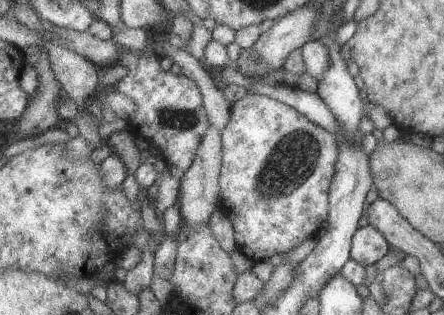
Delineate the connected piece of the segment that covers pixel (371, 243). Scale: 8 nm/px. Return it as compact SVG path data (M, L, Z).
M372 225L357 228L350 239L350 257L359 265L375 264L389 251L388 241Z

